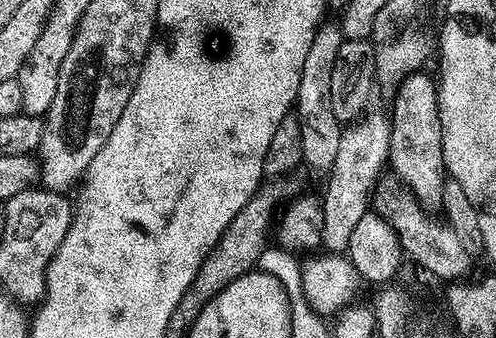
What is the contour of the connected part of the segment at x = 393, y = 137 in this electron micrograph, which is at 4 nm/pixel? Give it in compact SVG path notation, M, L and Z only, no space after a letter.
M412 71L394 86L395 98L391 101L389 151L387 160L394 176L401 178L429 211L442 210L441 195L445 170L441 147L441 115L437 81L425 73Z

